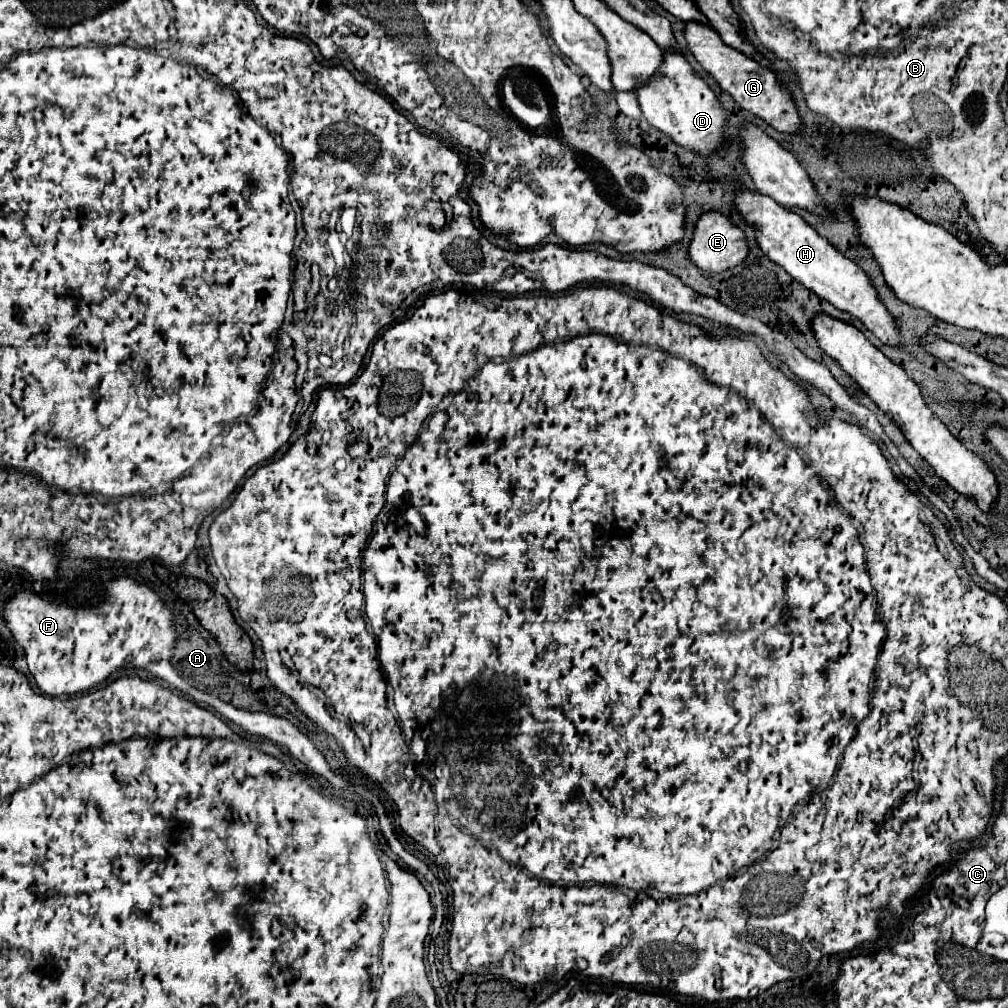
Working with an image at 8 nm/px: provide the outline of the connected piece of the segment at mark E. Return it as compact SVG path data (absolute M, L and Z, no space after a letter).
M707 211L707 213L699 215L695 229L693 229L693 239L687 249L687 257L693 265L697 265L701 271L707 271L707 273L721 273L725 269L731 269L737 263L741 263L745 259L745 255L747 255L745 233L739 227L735 227L719 211Z

